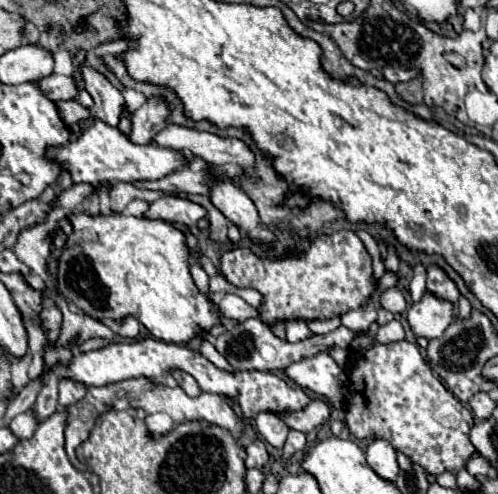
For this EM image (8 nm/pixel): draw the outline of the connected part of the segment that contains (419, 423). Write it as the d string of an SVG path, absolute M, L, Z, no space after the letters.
M373 323L367 333L355 335L349 345L351 353L361 351L361 355L357 357L355 365L349 371L349 397L345 407L345 425L349 427L351 435L355 435L357 439L389 441L395 451L407 455L411 463L423 467L423 471L429 475L441 475L443 471L457 475L475 453L473 443L469 441L469 431L473 427L473 413L463 403L459 403L433 375L431 367L425 363L415 343L403 339L403 341L381 345L377 343L375 335L377 335L377 323Z

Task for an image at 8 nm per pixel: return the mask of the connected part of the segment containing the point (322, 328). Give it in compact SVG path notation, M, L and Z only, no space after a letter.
M331 317L331 319L323 319L323 321L309 321L307 325L309 325L309 329L313 333L331 333L341 325L341 319L339 317Z

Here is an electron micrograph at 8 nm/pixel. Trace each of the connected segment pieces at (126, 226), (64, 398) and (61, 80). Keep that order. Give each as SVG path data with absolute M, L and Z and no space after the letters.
M69 213L69 217L73 223L73 233L69 235L67 247L59 257L59 293L69 297L89 317L97 321L125 321L127 317L135 317L155 339L179 345L203 337L215 325L223 323L223 315L211 295L199 291L193 283L189 245L181 229L165 221L149 221L143 217L125 217L117 213L105 217Z
M63 379L59 383L59 405L61 407L69 407L77 401L81 401L85 397L85 387L83 385L77 385L75 381L69 381L69 379Z
M49 75L49 77L43 77L39 81L35 81L35 85L45 93L47 99L51 101L65 101L65 99L73 99L77 95L77 89L75 89L75 83L73 83L73 77L63 77L63 75Z

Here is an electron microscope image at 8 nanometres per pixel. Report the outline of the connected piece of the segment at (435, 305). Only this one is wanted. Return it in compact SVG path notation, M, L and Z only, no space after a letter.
M425 293L425 297L409 309L407 321L415 337L437 339L455 321L455 305Z

